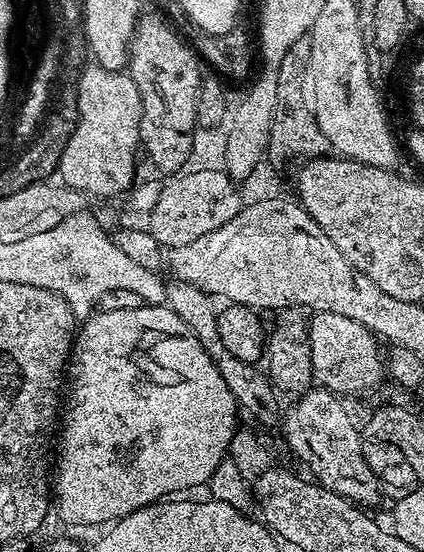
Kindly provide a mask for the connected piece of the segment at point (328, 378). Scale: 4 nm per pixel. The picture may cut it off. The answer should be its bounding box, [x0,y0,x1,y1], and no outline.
[308,312,385,396]

